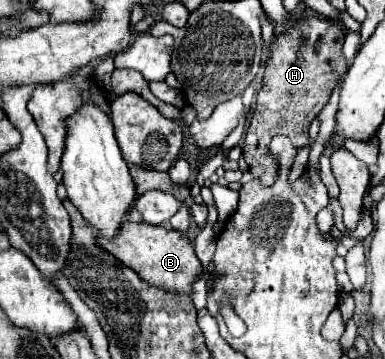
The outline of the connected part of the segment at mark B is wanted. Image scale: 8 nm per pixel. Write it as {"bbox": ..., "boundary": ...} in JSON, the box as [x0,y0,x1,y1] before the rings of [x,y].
{"bbox":[96,222,202,294],"boundary":[[[122,222],[114,238],[104,238],[96,232],[96,242],[102,246],[102,250],[114,254],[114,258],[118,258],[124,266],[130,266],[146,284],[154,284],[162,290],[190,294],[192,282],[202,272],[200,260],[194,254],[194,244],[182,232],[166,230],[162,226]]]}

